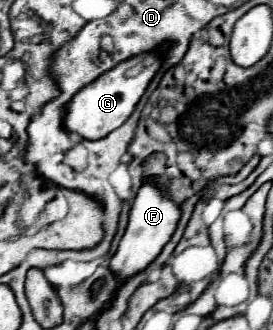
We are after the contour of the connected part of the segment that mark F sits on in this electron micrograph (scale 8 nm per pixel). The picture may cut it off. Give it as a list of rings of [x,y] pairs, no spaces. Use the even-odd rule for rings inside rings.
[[[147,181],[141,185],[141,189],[133,201],[133,209],[129,213],[127,231],[119,243],[117,253],[113,255],[113,259],[109,263],[109,269],[115,273],[119,283],[125,283],[133,275],[145,271],[155,261],[155,257],[161,253],[161,249],[167,245],[167,241],[175,233],[179,219],[181,219],[179,207],[167,199],[167,195],[159,183]]]

